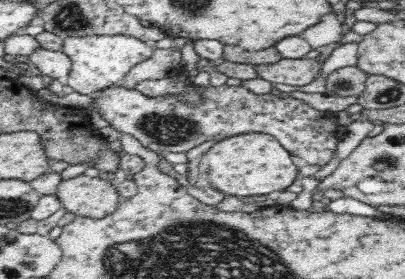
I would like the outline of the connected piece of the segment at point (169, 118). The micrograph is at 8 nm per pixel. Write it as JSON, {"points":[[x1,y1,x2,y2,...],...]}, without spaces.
{"points":[[222,85,219,87,212,87,212,86,198,86,200,87,200,91,203,92,203,100,204,103,202,106,196,106,196,108,190,108,187,105,184,105,184,103,180,103,180,101,172,101,172,98,169,97,168,99,154,99,144,96,144,94,138,92,136,89,134,90,126,90,125,88,122,88,121,86,110,86,110,88,106,88,106,90,102,90,99,92,99,94,93,95,96,99,96,108,99,108,101,110,101,113,103,114,103,117,106,118,111,123,112,128,117,129,119,132,127,132,128,134,133,134,141,143,142,146,146,146,146,148,150,148,150,150,153,150,154,152,164,155,168,154,169,152,187,152,190,150,190,148,194,148,194,146,198,146,198,144,202,144,205,140,214,138,215,142,218,142,220,139,236,136,239,134,246,134,246,133,264,133,269,134,270,136,273,136,286,150,289,150,291,153,295,152,298,156,304,158,308,162,308,164,326,164,330,160,332,153,334,150,336,150,338,142,342,140,342,137,344,136,344,129,343,126,336,123,336,120,333,118,333,116,326,112,320,112,319,110,314,110,313,108,310,108,309,106,302,105,300,101,296,101,296,99,292,99,289,96,273,96,272,94,266,94,266,96,256,96,256,94,250,93,246,88,238,86,231,86,226,87,226,85]]}

